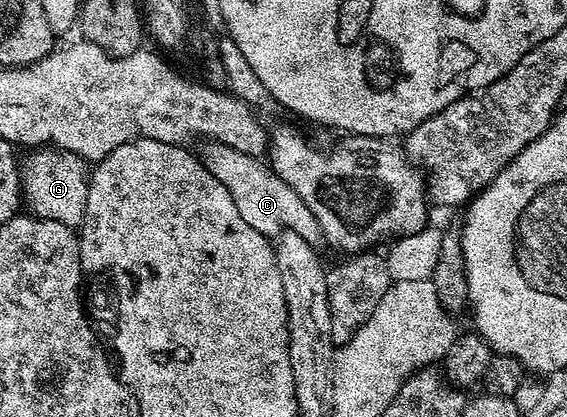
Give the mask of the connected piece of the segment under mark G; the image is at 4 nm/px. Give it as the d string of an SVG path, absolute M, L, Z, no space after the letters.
M52 146L35 149L29 154L32 155L27 158L25 166L23 164L20 174L22 194L31 208L29 211L39 219L52 219L71 228L79 227L86 212L89 186L85 161L77 154Z

